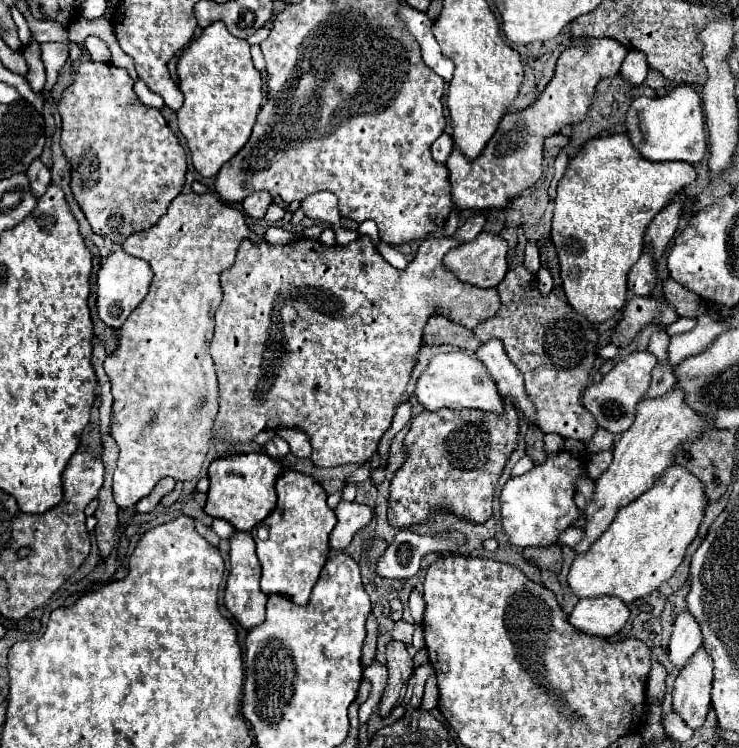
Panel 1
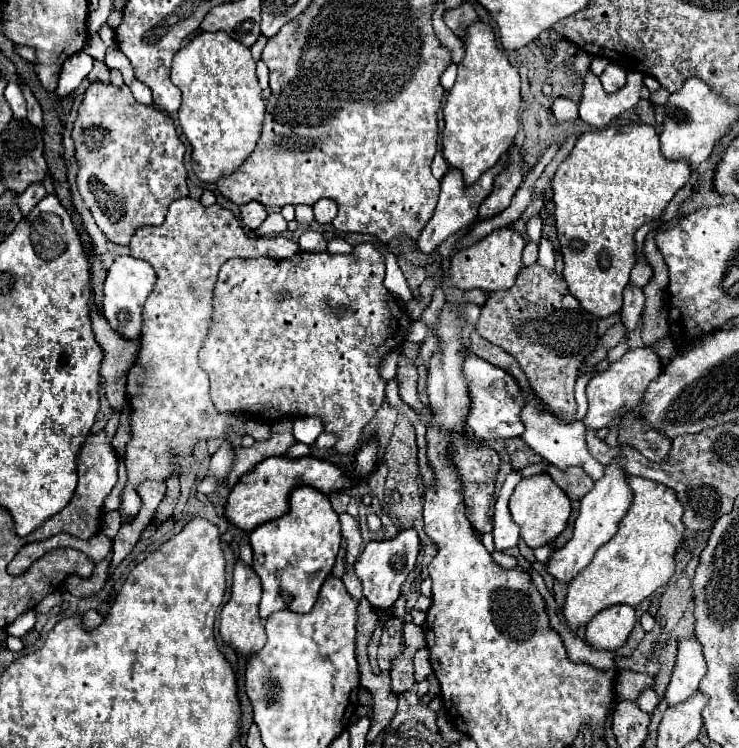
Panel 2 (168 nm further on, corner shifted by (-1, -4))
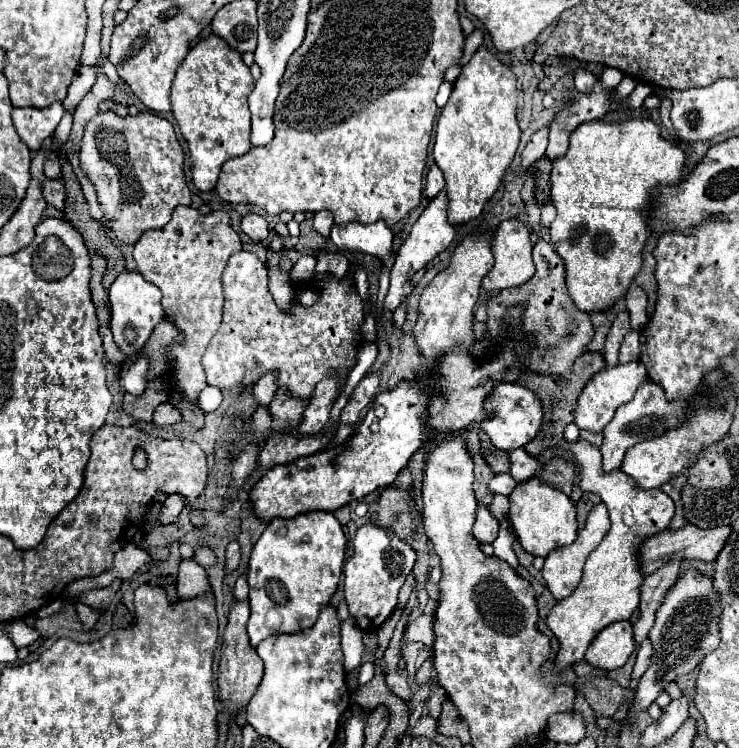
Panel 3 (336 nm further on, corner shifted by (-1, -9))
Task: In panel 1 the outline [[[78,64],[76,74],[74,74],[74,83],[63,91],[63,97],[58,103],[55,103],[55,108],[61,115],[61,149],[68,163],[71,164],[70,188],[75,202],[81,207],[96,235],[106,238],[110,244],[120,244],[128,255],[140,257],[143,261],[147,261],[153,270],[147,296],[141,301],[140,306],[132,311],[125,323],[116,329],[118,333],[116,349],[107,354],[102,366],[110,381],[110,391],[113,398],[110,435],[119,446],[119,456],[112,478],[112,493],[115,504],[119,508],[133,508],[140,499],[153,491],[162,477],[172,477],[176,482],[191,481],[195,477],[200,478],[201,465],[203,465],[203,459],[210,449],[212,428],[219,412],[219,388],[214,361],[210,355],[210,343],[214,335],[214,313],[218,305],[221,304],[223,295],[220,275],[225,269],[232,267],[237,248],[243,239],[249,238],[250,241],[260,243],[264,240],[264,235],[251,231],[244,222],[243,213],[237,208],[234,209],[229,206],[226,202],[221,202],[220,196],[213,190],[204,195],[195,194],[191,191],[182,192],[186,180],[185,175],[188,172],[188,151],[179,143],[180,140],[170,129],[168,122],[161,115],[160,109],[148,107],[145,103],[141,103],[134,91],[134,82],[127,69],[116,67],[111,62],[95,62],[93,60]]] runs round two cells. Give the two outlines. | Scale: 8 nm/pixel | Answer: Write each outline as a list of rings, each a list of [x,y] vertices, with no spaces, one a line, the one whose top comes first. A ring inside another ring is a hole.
[[[93,60],[78,64],[74,83],[55,103],[61,115],[61,149],[71,164],[70,188],[92,231],[110,244],[121,245],[129,235],[155,226],[167,213],[171,201],[182,193],[188,172],[188,151],[179,143],[160,109],[141,103],[127,69]]]
[[[213,190],[205,193],[204,195],[195,194],[188,191],[188,193],[180,193],[177,195],[169,208],[167,213],[159,219],[158,223],[147,230],[139,231],[129,235],[125,243],[121,244],[122,249],[132,257],[140,257],[143,261],[147,261],[153,270],[152,281],[149,286],[147,296],[141,301],[140,306],[137,306],[132,311],[129,318],[118,327],[117,330],[117,343],[115,351],[107,354],[102,368],[110,381],[110,391],[112,393],[113,403],[111,411],[110,435],[119,446],[119,456],[116,461],[116,467],[112,478],[112,493],[114,496],[115,504],[119,508],[133,508],[135,504],[143,497],[146,497],[153,491],[155,485],[162,479],[162,477],[172,477],[176,482],[186,482],[192,479],[200,478],[201,465],[210,449],[212,442],[212,428],[214,427],[215,420],[219,412],[219,388],[216,378],[216,371],[214,361],[210,355],[210,343],[214,335],[214,313],[218,305],[222,301],[222,287],[220,285],[220,275],[225,269],[232,267],[235,262],[237,248],[243,239],[250,239],[256,243],[264,240],[264,235],[257,234],[251,231],[244,222],[243,213],[221,202],[220,196]]]

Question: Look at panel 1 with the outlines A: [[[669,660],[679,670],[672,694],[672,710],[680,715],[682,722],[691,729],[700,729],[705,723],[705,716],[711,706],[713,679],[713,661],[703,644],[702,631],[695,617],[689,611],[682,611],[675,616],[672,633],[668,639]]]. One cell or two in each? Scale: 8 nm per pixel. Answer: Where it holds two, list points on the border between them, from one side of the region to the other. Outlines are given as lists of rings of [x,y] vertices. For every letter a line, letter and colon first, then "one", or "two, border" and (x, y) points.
A: two, border (702, 643), (690, 657), (679, 670)

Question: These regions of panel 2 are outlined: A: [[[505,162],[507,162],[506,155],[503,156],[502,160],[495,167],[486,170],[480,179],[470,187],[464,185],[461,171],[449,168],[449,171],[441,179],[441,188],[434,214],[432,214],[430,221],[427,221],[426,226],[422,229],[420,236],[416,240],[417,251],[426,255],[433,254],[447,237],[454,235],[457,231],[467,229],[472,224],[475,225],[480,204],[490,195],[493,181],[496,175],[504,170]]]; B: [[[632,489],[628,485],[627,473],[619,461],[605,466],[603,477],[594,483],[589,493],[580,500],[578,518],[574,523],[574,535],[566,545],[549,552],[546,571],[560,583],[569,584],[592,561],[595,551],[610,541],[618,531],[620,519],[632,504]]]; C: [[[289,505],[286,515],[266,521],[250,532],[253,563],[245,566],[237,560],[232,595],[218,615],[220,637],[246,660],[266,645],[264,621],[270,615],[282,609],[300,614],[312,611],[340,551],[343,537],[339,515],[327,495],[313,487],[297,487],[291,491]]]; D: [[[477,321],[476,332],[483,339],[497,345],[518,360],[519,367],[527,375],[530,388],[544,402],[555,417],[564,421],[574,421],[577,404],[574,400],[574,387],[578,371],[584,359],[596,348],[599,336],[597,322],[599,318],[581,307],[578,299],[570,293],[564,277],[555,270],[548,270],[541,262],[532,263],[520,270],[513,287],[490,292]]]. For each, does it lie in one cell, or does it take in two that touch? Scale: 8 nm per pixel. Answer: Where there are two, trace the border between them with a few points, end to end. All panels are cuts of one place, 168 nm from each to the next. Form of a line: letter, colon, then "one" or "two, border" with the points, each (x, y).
A: one
B: one
C: two, border (251, 566), (261, 586), (257, 610), (263, 621)
D: one

